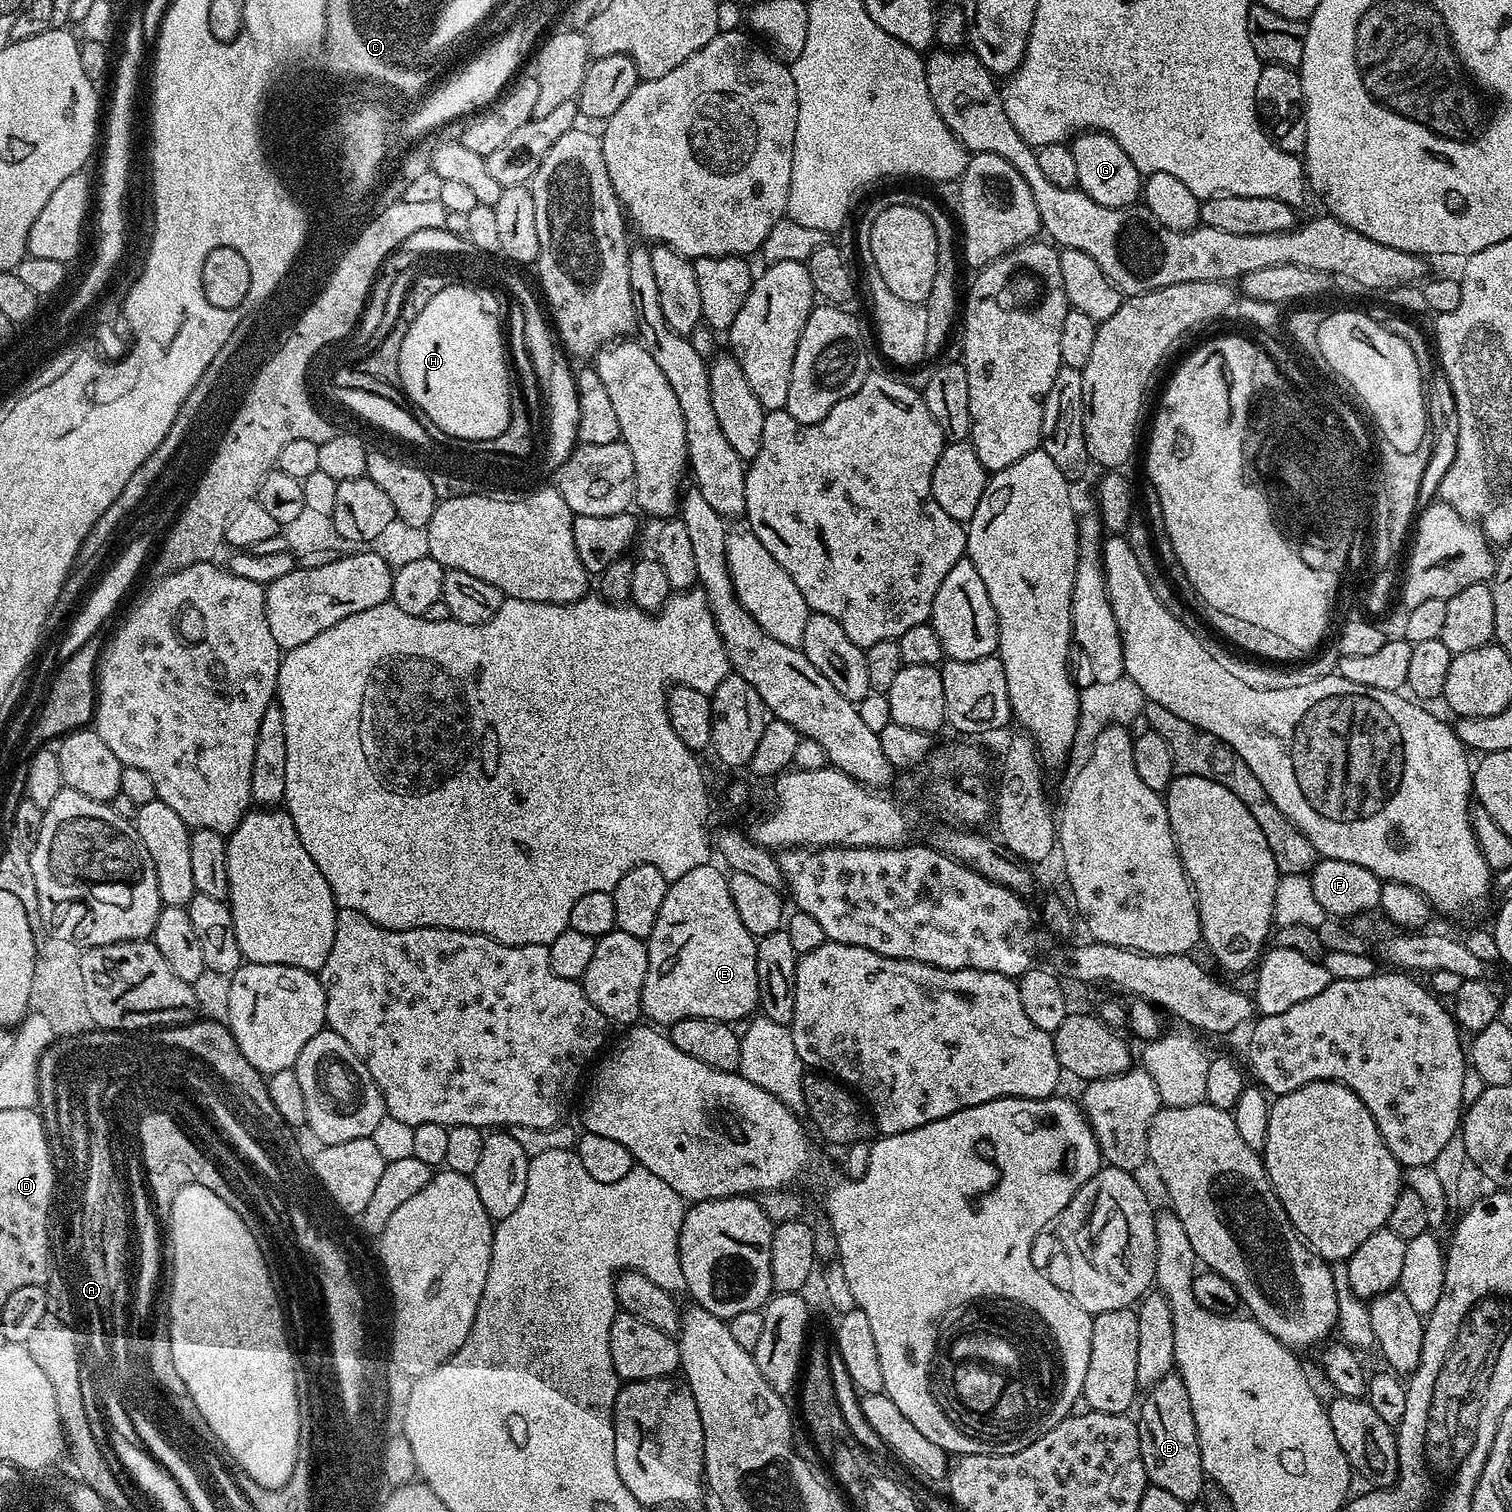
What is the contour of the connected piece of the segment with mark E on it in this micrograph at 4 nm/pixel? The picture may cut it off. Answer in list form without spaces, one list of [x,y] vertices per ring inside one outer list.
[[[709,862],[694,866],[694,870],[682,874],[682,878],[671,881],[666,898],[662,898],[662,910],[658,910],[654,930],[650,930],[646,941],[648,973],[642,986],[640,1003],[643,1015],[649,1016],[653,1025],[671,1026],[686,1018],[737,1022],[751,1017],[757,1011],[760,1003],[756,965],[757,937],[752,936],[750,930],[746,930],[742,918],[738,918],[738,910],[730,898],[728,876],[720,873],[714,865]]]

